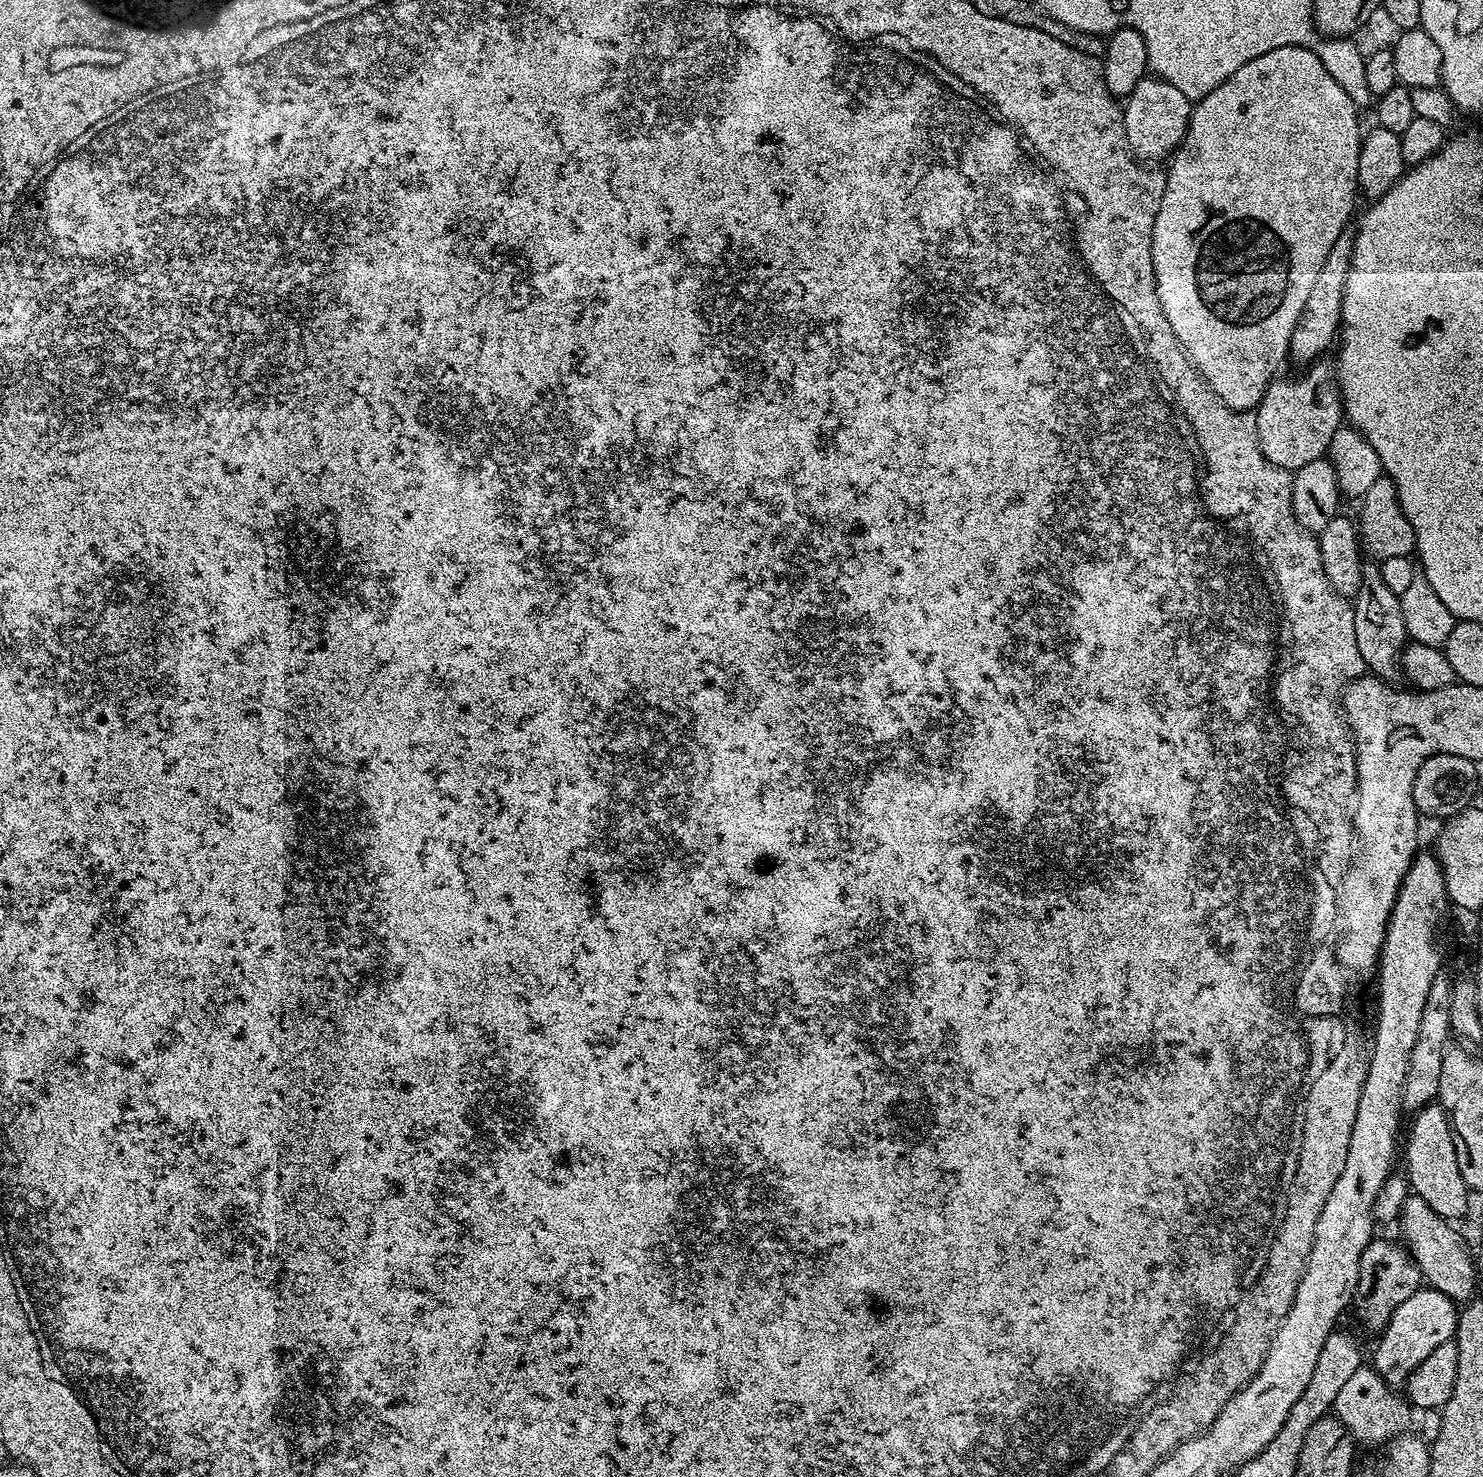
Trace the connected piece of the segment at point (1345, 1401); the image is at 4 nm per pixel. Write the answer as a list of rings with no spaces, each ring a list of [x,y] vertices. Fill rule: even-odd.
[[[1361,1366],[1342,1386],[1334,1405],[1334,1415],[1346,1426],[1353,1440],[1364,1444],[1383,1446],[1395,1436],[1407,1433],[1412,1424],[1413,1409],[1375,1367]],[[1364,1443],[1364,1444],[1363,1444]]]

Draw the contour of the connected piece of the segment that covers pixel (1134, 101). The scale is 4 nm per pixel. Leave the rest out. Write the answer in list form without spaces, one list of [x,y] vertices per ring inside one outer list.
[[[1155,78],[1140,80],[1122,104],[1124,133],[1133,157],[1141,162],[1167,161],[1188,133],[1188,120],[1192,117],[1193,107],[1193,101],[1188,100],[1178,86],[1170,86],[1170,82]]]

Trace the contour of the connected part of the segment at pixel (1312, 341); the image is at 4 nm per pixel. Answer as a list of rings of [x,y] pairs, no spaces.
[[[1345,230],[1338,234],[1334,246],[1330,246],[1330,254],[1326,254],[1326,262],[1322,262],[1322,271],[1314,281],[1314,287],[1306,298],[1306,306],[1302,306],[1302,314],[1298,314],[1298,326],[1294,326],[1294,334],[1290,334],[1288,354],[1291,363],[1311,366],[1321,359],[1320,356],[1328,346],[1337,339],[1342,327],[1342,294],[1346,290],[1347,274],[1352,265],[1352,251],[1356,241],[1356,232]]]

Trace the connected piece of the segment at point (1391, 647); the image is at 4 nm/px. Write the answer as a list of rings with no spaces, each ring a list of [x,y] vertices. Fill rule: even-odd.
[[[1362,563],[1362,582],[1358,594],[1352,600],[1352,608],[1354,609],[1354,638],[1358,638],[1358,654],[1362,654],[1365,669],[1381,680],[1395,681],[1396,674],[1398,676],[1398,657],[1404,651],[1409,637],[1406,623],[1402,618],[1400,597],[1394,594],[1394,590],[1386,587],[1386,582],[1382,582],[1379,563]]]

